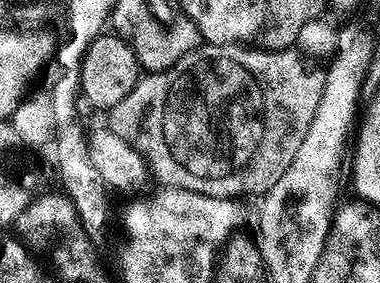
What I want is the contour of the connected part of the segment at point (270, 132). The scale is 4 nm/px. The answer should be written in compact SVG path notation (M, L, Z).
M199 45L191 53L184 55L175 65L166 71L151 71L142 74L137 80L135 89L119 101L119 105L108 108L110 129L116 131L131 147L144 159L144 166L150 171L161 187L174 187L187 189L191 193L205 195L208 199L237 199L241 195L264 196L265 192L287 173L291 161L295 161L295 153L299 153L299 145L303 145L303 137L307 137L307 129L311 129L311 121L315 117L315 109L319 109L319 97L323 97L325 84L325 71L308 71L305 63L296 55L296 50L267 51L264 49L250 49L245 45L230 45L215 47L212 45Z

